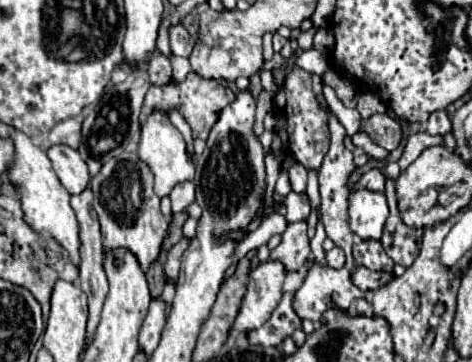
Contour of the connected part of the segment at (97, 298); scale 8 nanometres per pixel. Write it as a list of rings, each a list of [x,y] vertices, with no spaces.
[[[85,188],[81,194],[71,196],[71,206],[73,206],[73,210],[77,214],[77,220],[79,220],[79,238],[81,238],[81,266],[79,266],[81,278],[79,278],[79,286],[89,298],[89,320],[87,320],[87,336],[85,336],[87,344],[91,344],[91,340],[95,336],[95,330],[97,330],[97,324],[99,324],[99,314],[101,314],[101,308],[103,308],[103,300],[105,300],[107,288],[109,288],[107,276],[105,276],[105,270],[103,270],[103,264],[101,264],[103,262],[101,230],[99,230],[99,222],[97,222],[97,212],[93,210],[91,200],[93,200],[91,188]]]

